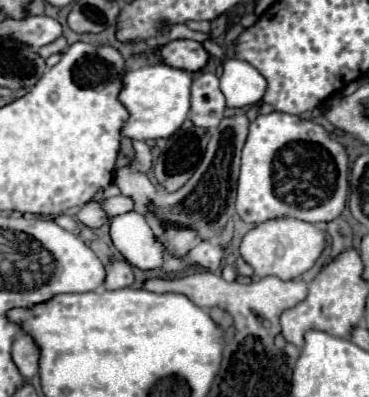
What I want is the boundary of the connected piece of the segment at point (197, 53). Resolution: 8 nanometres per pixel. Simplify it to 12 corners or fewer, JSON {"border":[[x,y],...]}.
{"border":[[171,40],[159,48],[163,64],[199,72],[209,58],[195,40]]}

